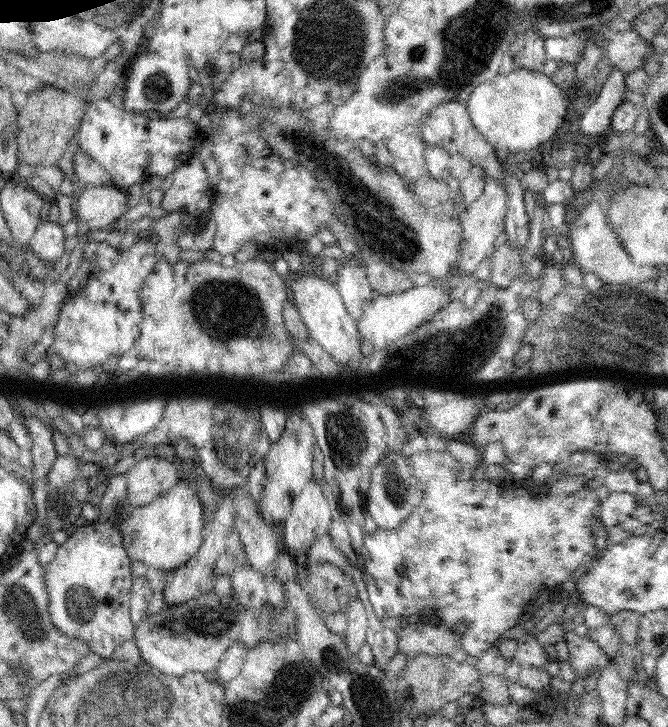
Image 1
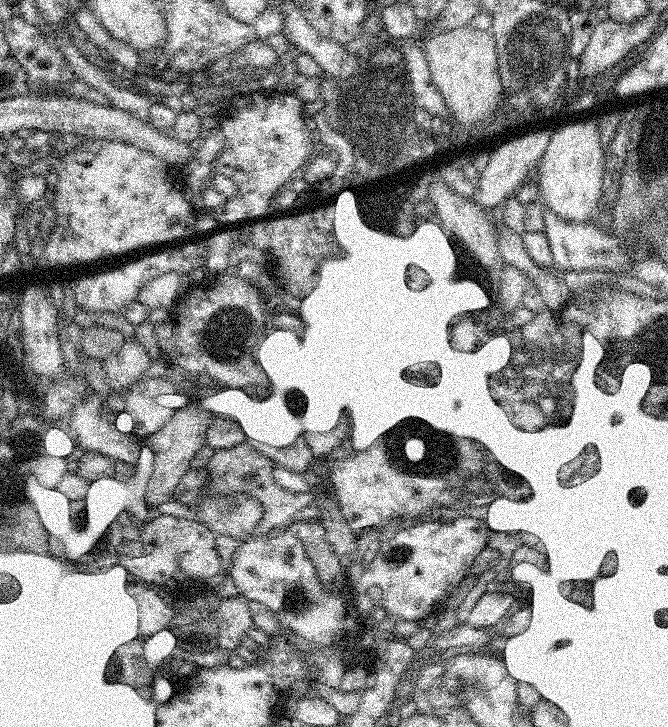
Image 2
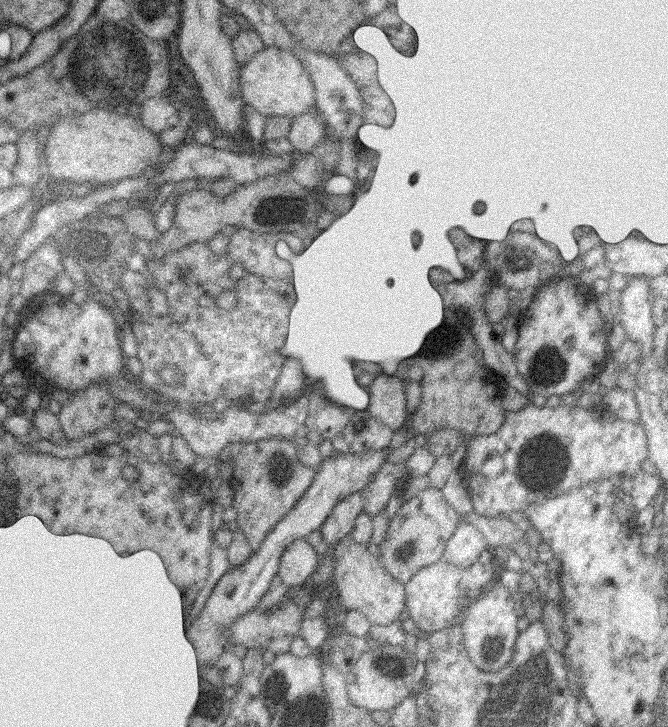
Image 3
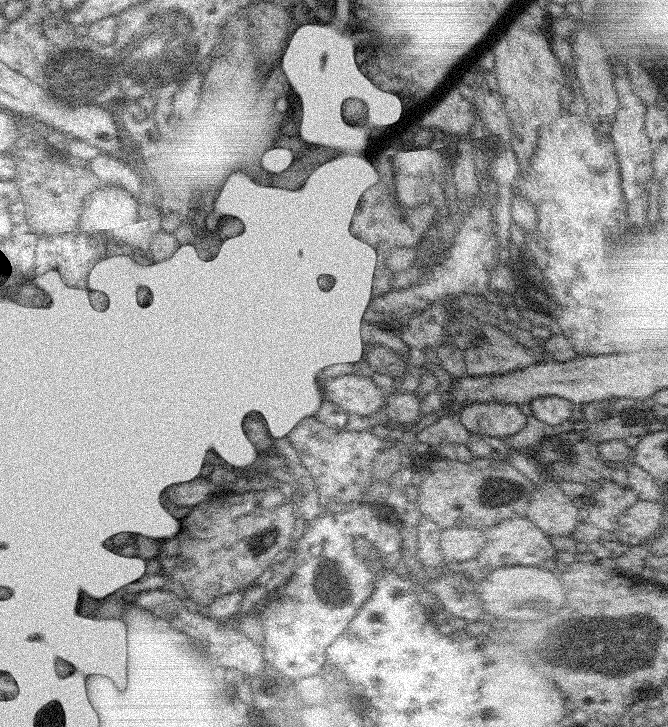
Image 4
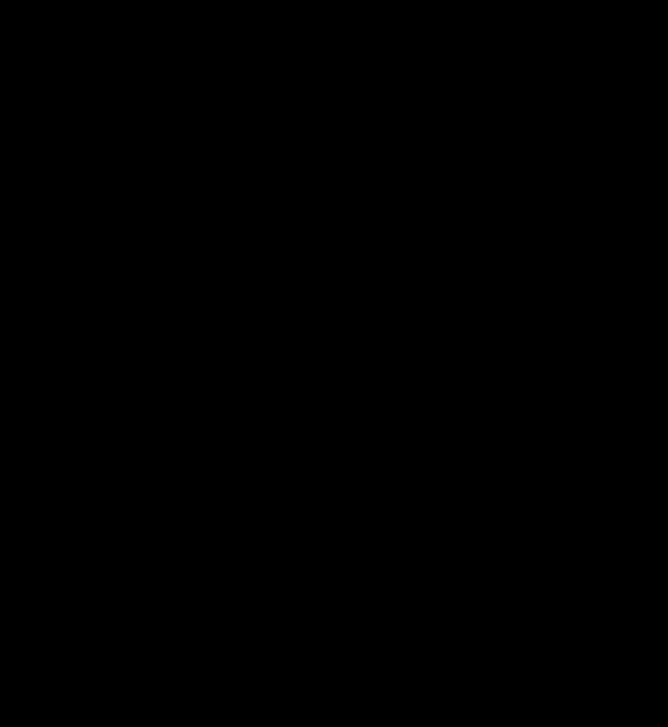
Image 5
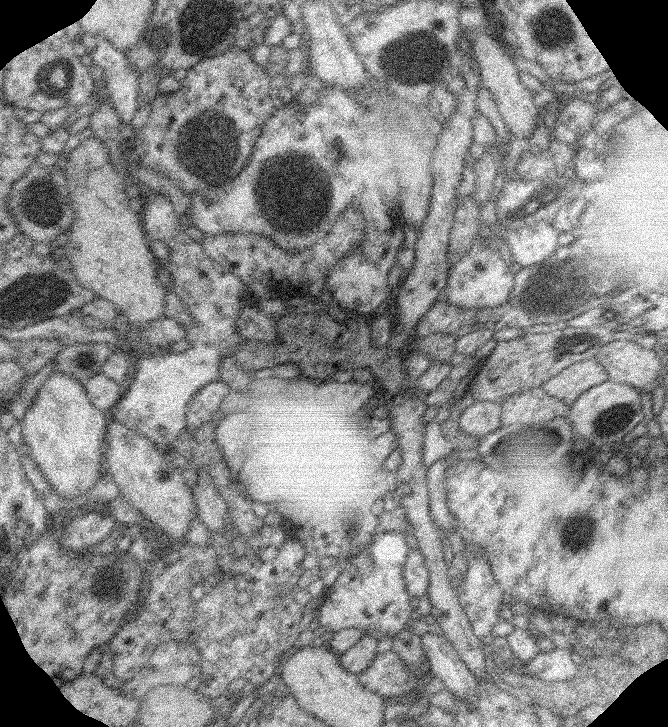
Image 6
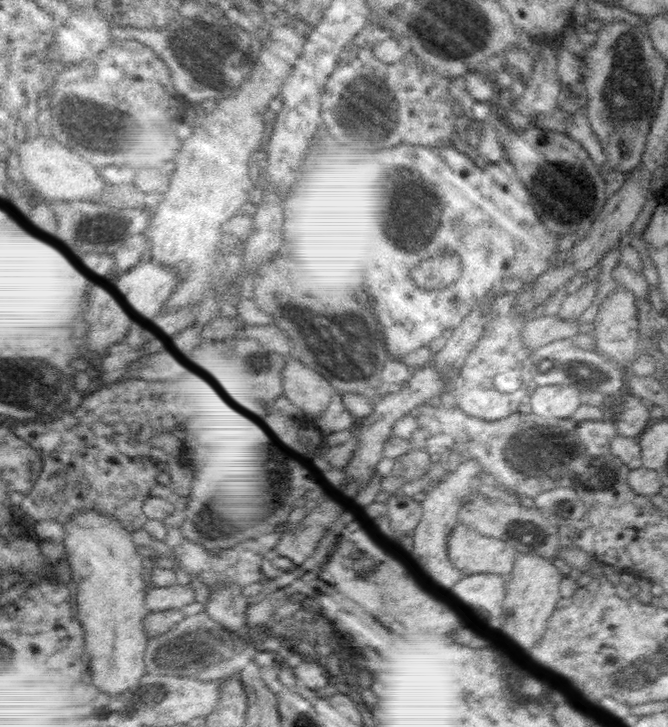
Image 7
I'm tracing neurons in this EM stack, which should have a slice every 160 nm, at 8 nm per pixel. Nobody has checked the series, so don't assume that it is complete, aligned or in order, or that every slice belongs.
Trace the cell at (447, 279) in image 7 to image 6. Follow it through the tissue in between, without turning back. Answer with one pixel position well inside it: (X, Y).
(250, 258)

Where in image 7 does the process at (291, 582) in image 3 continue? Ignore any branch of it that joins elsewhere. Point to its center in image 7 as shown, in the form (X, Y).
(557, 403)

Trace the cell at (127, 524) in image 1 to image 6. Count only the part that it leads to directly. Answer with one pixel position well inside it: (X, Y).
(571, 383)

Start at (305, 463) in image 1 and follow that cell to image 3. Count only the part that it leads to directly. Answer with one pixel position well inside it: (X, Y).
(364, 586)

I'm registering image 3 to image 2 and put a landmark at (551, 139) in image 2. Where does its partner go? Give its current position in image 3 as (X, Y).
(233, 88)

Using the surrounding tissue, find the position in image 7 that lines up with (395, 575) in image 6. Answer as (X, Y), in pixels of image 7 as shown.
(249, 562)

